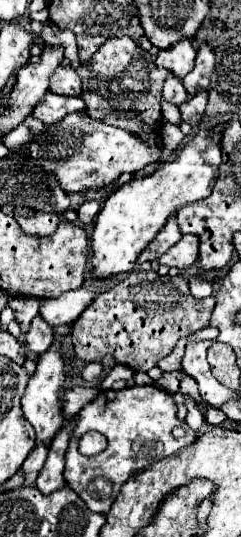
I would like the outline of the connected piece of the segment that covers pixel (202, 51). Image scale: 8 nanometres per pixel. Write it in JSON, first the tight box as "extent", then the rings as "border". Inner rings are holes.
{"extent":[183,43,215,95],"border":[[[203,43],[197,51],[197,59],[195,59],[195,67],[193,71],[189,71],[183,77],[183,87],[187,89],[189,95],[193,95],[197,89],[207,89],[209,85],[209,77],[213,73],[215,67],[215,55],[211,51],[211,47],[207,43]]]}

